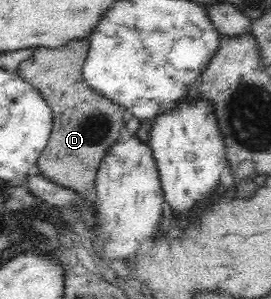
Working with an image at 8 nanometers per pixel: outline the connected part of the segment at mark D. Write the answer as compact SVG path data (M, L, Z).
M74 40L52 50L38 47L16 70L18 76L40 91L54 112L54 130L37 160L35 172L82 194L89 194L95 188L101 160L125 130L129 117L126 109L88 86L82 71L87 54L88 40Z

